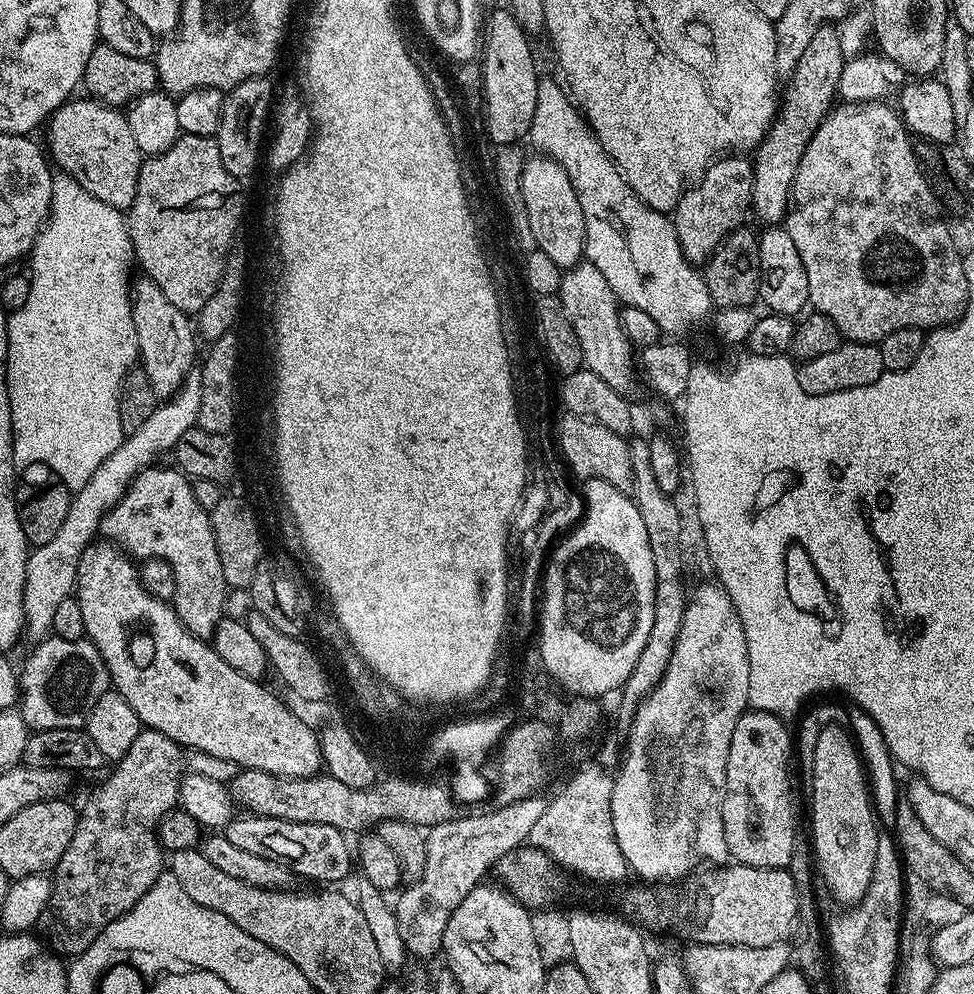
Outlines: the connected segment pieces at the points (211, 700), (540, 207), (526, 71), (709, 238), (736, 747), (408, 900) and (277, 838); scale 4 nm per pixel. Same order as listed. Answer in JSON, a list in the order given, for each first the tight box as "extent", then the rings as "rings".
[{"extent":[74,542,322,778],"rings":[[[93,542],[89,544],[88,549],[84,551],[82,558],[78,562],[78,575],[76,575],[74,595],[82,606],[84,635],[92,641],[92,645],[102,654],[104,665],[108,667],[111,687],[119,692],[122,698],[126,698],[126,702],[130,702],[134,714],[138,714],[143,727],[153,728],[162,734],[166,734],[166,738],[178,742],[181,748],[185,750],[214,754],[214,758],[226,758],[241,769],[266,771],[281,778],[311,778],[321,771],[322,753],[320,751],[319,735],[315,731],[312,733],[311,726],[306,721],[299,720],[274,693],[267,692],[263,688],[265,686],[263,683],[238,674],[238,670],[234,670],[234,666],[226,666],[226,662],[222,662],[222,658],[218,658],[218,654],[213,650],[211,643],[207,639],[194,636],[190,630],[186,630],[186,626],[178,618],[176,609],[172,607],[171,603],[154,598],[146,591],[144,585],[140,582],[139,567],[134,563],[133,557],[127,555],[124,549],[117,548],[111,542]]]},{"extent":[522,154,586,270],"rings":[[[543,154],[529,155],[522,170],[522,198],[535,247],[544,252],[546,258],[550,258],[550,262],[554,262],[561,270],[581,263],[586,222],[578,194],[562,166]]]},{"extent":[482,6,541,146],"rings":[[[501,6],[488,20],[488,37],[482,40],[484,64],[482,70],[488,79],[489,114],[485,119],[488,139],[496,146],[512,146],[516,140],[528,136],[534,122],[534,106],[538,106],[538,86],[541,77],[536,76],[536,60],[528,45],[529,33],[507,7]]]},{"extent":[671,154,752,266],"rings":[[[728,154],[713,160],[680,197],[671,217],[676,237],[682,246],[682,254],[688,263],[693,266],[707,264],[716,253],[716,247],[735,228],[745,223],[744,215],[749,215],[751,207],[752,160],[744,154]]]},{"extent":[720,710,796,869],"rings":[[[746,710],[734,726],[730,754],[722,777],[720,828],[726,838],[728,856],[737,864],[751,868],[787,869],[796,852],[796,812],[792,809],[792,780],[788,777],[788,759],[794,756],[794,740],[788,736],[783,719],[769,712]]]},{"extent":[394,795,545,958],"rings":[[[532,795],[527,800],[518,801],[516,804],[506,805],[504,807],[493,807],[493,812],[488,812],[485,816],[464,816],[452,819],[450,821],[442,822],[441,824],[434,825],[427,833],[428,845],[426,846],[426,870],[422,874],[422,878],[417,884],[409,884],[399,893],[401,894],[397,900],[394,900],[394,907],[396,910],[396,917],[398,918],[398,934],[402,936],[402,942],[409,957],[415,958],[415,956],[432,956],[441,951],[444,947],[444,935],[446,934],[446,926],[450,922],[450,918],[454,914],[454,910],[471,894],[475,888],[481,883],[480,878],[483,876],[484,871],[491,869],[496,863],[498,863],[507,852],[511,852],[513,848],[519,848],[528,839],[528,835],[534,830],[534,822],[538,822],[538,818],[542,818],[542,810],[545,806],[543,799],[539,800],[539,795]]]},{"extent":[222,814,354,886],"rings":[[[246,814],[241,818],[234,818],[223,829],[222,834],[234,842],[241,850],[251,848],[261,854],[267,854],[290,866],[291,871],[297,877],[306,876],[310,880],[325,880],[325,885],[332,886],[335,880],[344,880],[348,876],[348,871],[354,868],[354,852],[348,848],[349,837],[334,826],[326,824],[303,824],[300,821],[281,820],[278,817],[266,816],[261,814]]]}]

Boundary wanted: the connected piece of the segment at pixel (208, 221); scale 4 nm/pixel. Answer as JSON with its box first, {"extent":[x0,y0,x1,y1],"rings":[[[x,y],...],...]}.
{"extent":[126,135,240,314],"rings":[[[181,135],[180,139],[174,142],[174,146],[170,146],[170,150],[166,150],[157,156],[147,157],[140,165],[136,197],[132,207],[127,209],[126,212],[128,236],[132,239],[134,260],[139,267],[140,264],[144,267],[143,273],[155,282],[158,290],[162,290],[162,294],[166,294],[166,298],[170,298],[170,302],[174,302],[174,306],[178,306],[178,310],[189,314],[198,314],[202,310],[202,306],[206,306],[206,302],[210,302],[214,290],[218,290],[220,279],[224,273],[224,263],[228,260],[232,230],[235,228],[237,217],[240,215],[240,196],[236,192],[240,185],[240,182],[234,180],[230,170],[226,170],[226,166],[222,166],[222,154],[218,150],[215,139],[210,136]]]}

